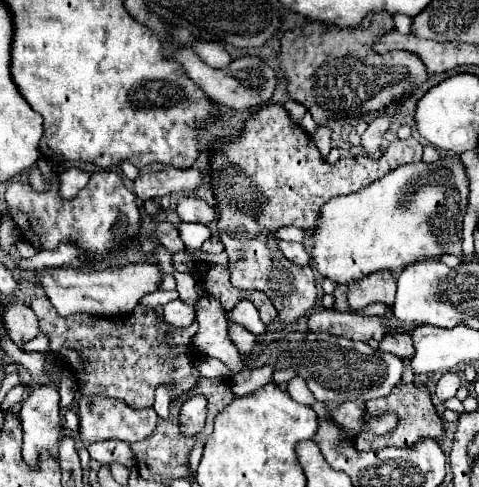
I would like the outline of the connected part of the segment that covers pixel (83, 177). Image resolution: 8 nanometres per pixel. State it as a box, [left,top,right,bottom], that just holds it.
[60,168,90,198]

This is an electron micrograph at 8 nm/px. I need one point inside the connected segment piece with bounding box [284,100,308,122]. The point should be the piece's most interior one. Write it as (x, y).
(296, 110)

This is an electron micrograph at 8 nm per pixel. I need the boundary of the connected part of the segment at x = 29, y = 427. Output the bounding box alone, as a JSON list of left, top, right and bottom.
[20,384,62,470]

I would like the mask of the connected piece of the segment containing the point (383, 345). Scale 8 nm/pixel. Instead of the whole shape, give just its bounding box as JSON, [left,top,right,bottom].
[380,332,412,356]

